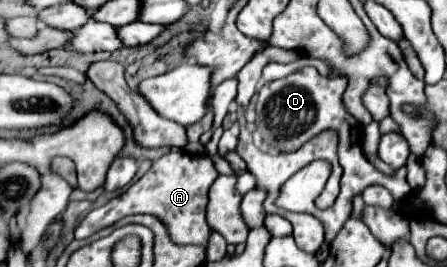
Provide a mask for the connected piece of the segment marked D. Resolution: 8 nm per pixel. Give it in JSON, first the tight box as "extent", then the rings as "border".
{"extent":[255,67,411,243],"border":[[[303,67],[301,71],[295,71],[285,79],[277,79],[277,81],[263,85],[259,91],[257,103],[255,103],[255,113],[257,113],[257,119],[255,119],[257,129],[255,131],[259,131],[263,145],[271,151],[285,153],[285,151],[299,149],[305,141],[317,137],[317,133],[323,133],[327,129],[333,129],[337,133],[337,137],[339,137],[337,155],[339,155],[339,163],[343,167],[341,191],[329,209],[315,209],[313,211],[313,215],[321,223],[325,223],[323,227],[325,227],[327,243],[333,241],[333,237],[337,237],[337,233],[341,231],[345,221],[351,217],[353,199],[355,199],[355,195],[363,193],[365,187],[381,185],[381,187],[391,191],[393,199],[405,199],[411,193],[411,187],[405,181],[407,167],[401,167],[393,175],[385,175],[385,173],[377,171],[363,157],[363,153],[361,153],[361,125],[345,111],[345,107],[341,103],[341,95],[343,95],[345,87],[347,87],[347,81],[341,77],[327,79],[327,77],[321,77],[315,67]]]}

